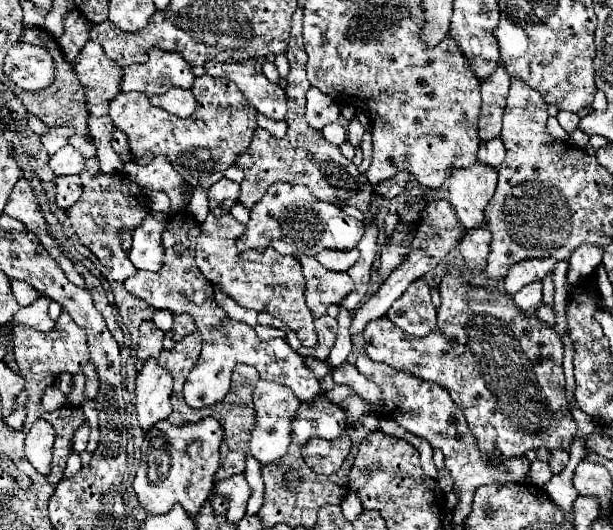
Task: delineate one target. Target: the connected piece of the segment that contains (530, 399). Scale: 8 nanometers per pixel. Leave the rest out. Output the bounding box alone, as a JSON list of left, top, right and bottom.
[362,263,576,463]

